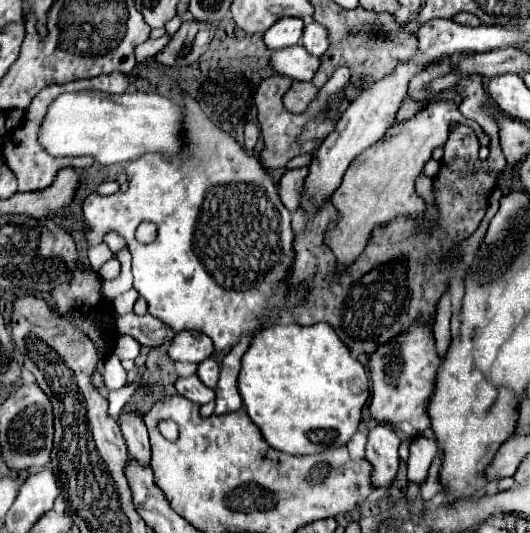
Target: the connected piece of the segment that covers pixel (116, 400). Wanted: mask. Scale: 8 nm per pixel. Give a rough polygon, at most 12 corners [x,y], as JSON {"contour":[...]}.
{"contour":[[141,378],[110,391],[108,413],[117,418],[142,382]]}

